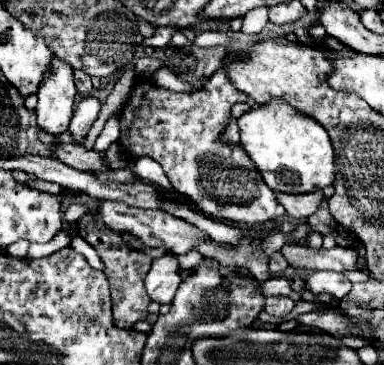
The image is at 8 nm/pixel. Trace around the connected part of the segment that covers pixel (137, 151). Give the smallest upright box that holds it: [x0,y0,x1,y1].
[120,68,286,224]

